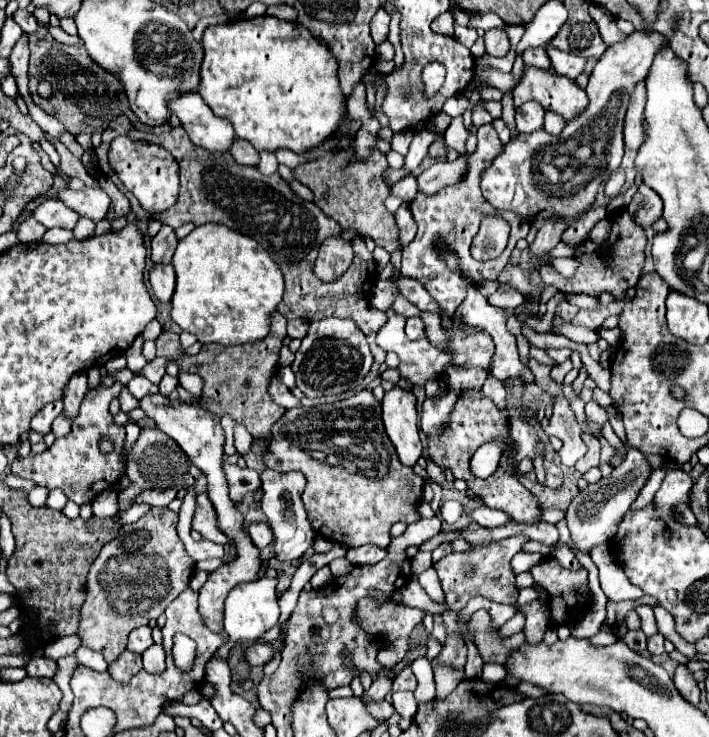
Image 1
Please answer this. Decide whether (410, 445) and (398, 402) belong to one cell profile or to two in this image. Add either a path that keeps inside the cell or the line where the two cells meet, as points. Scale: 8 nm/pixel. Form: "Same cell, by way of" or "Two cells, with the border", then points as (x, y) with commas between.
Same cell, by way of (403, 424)

